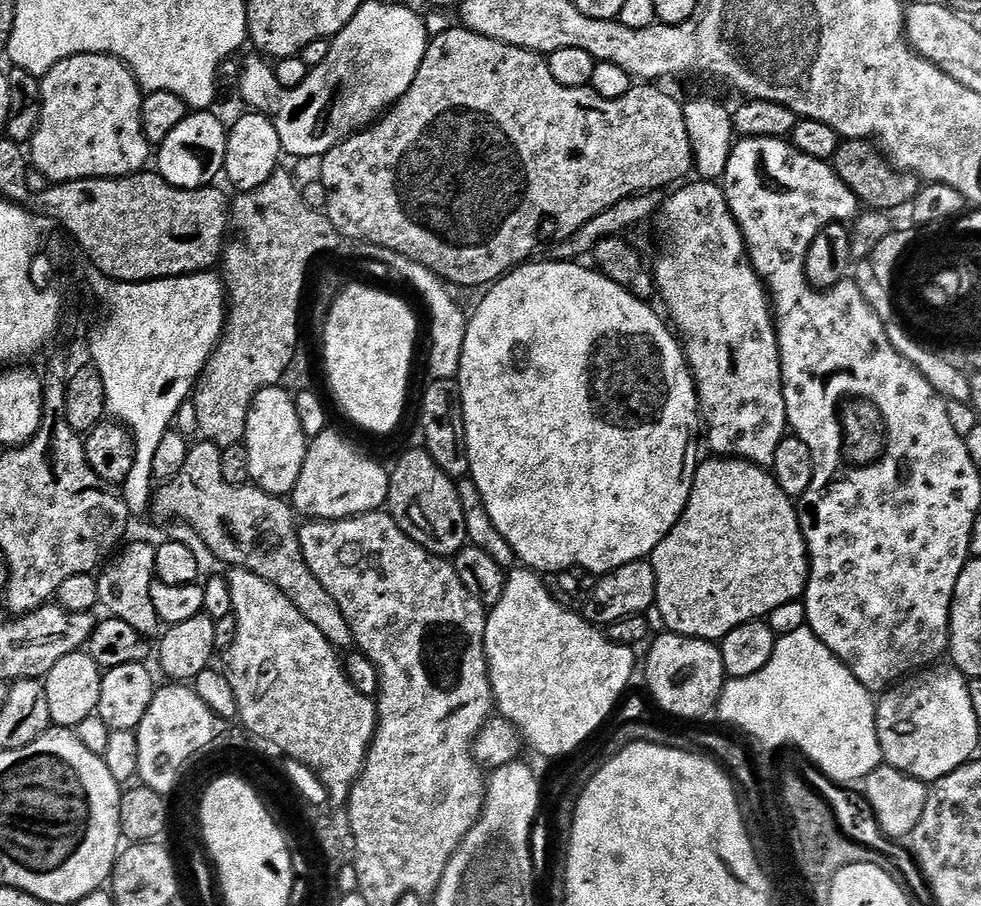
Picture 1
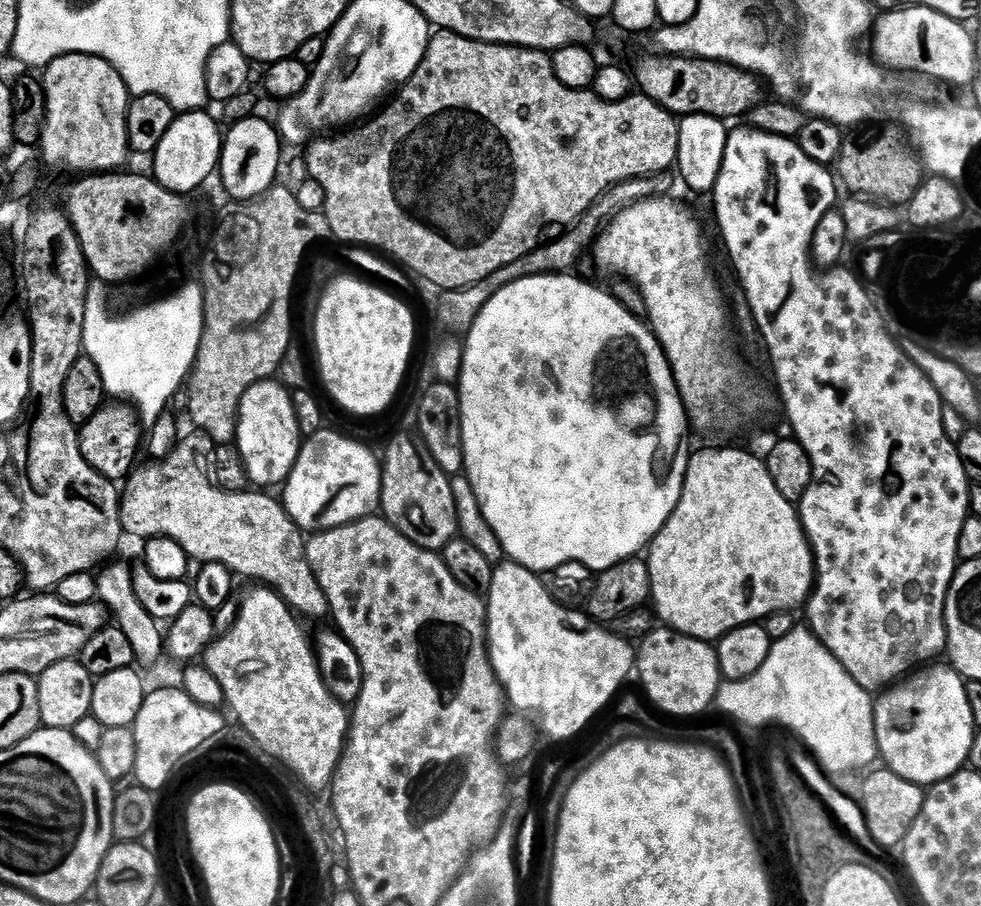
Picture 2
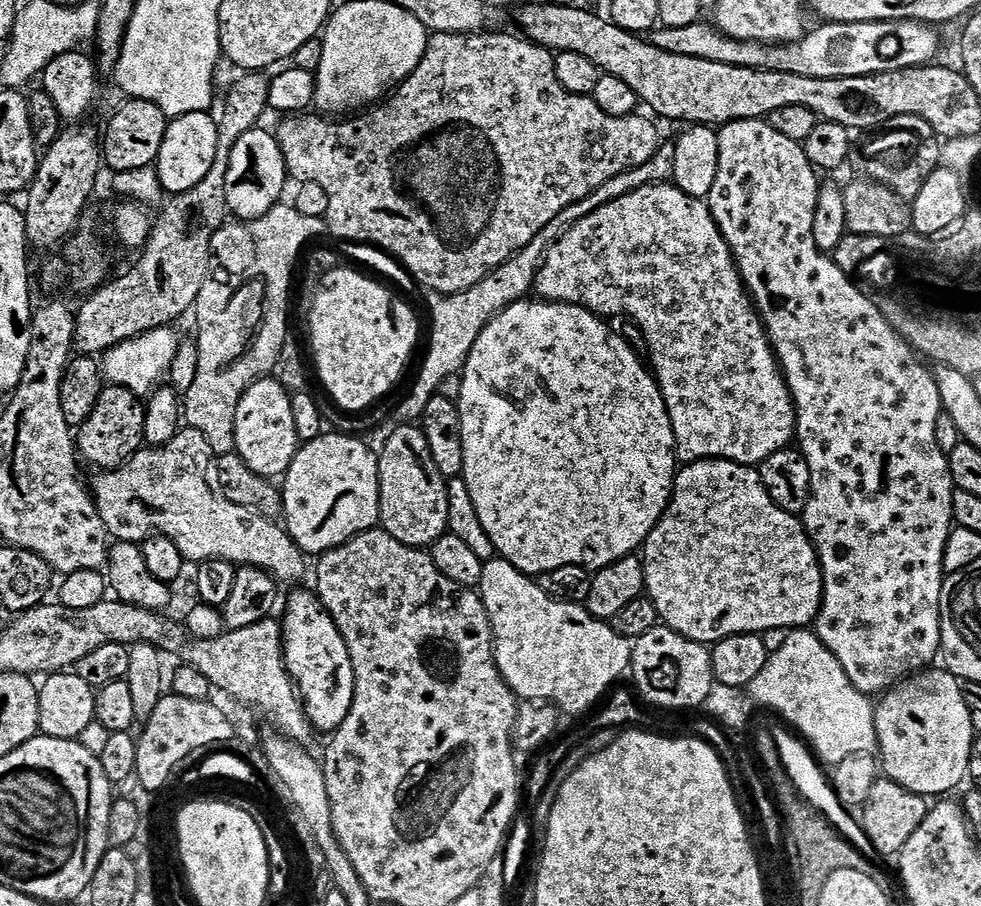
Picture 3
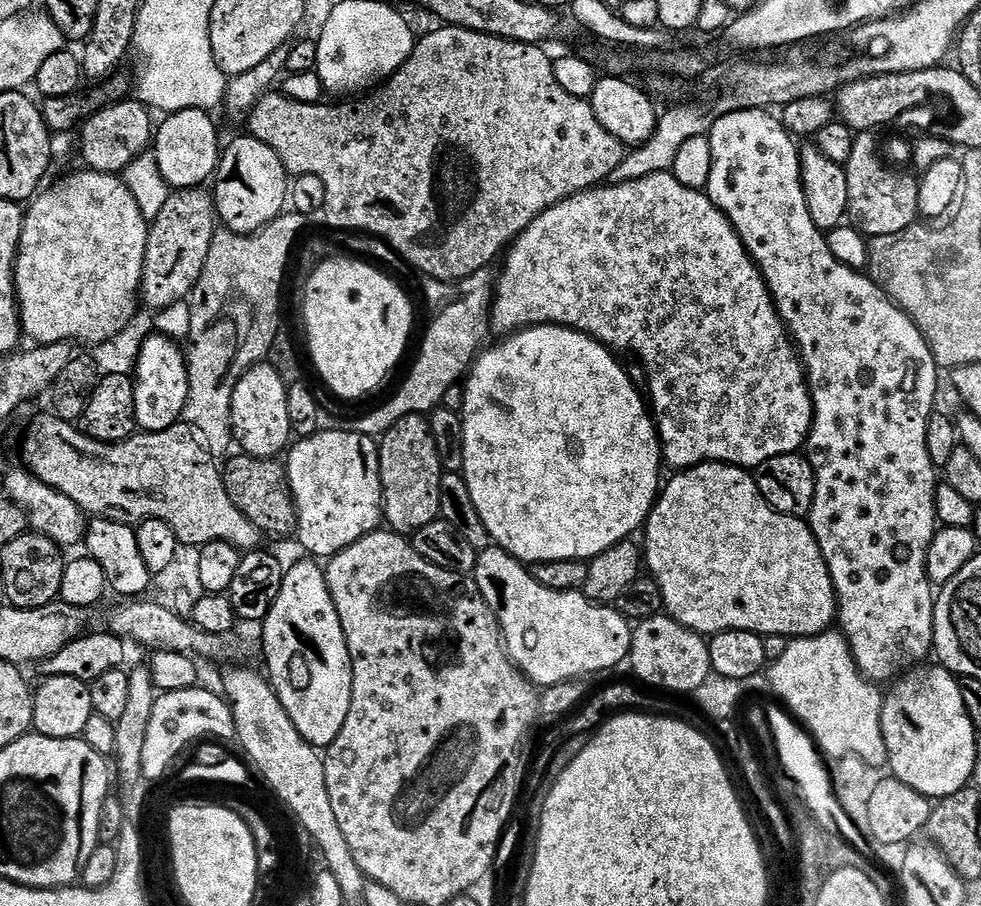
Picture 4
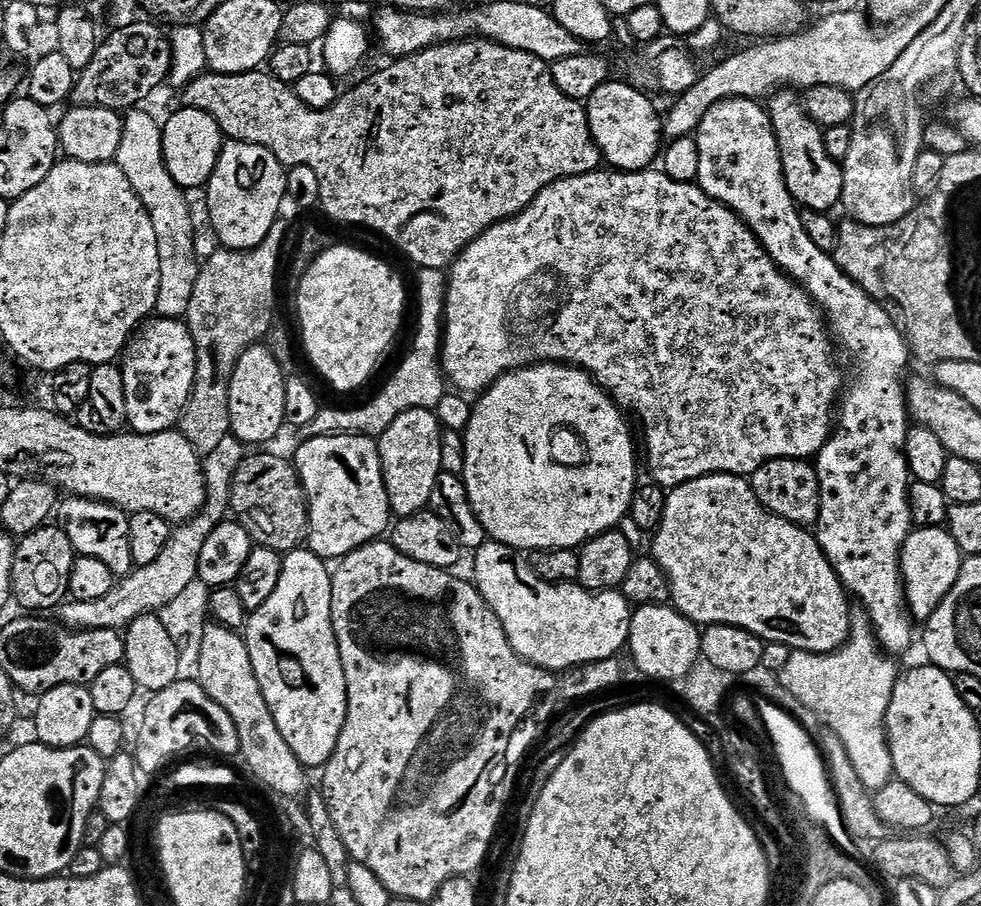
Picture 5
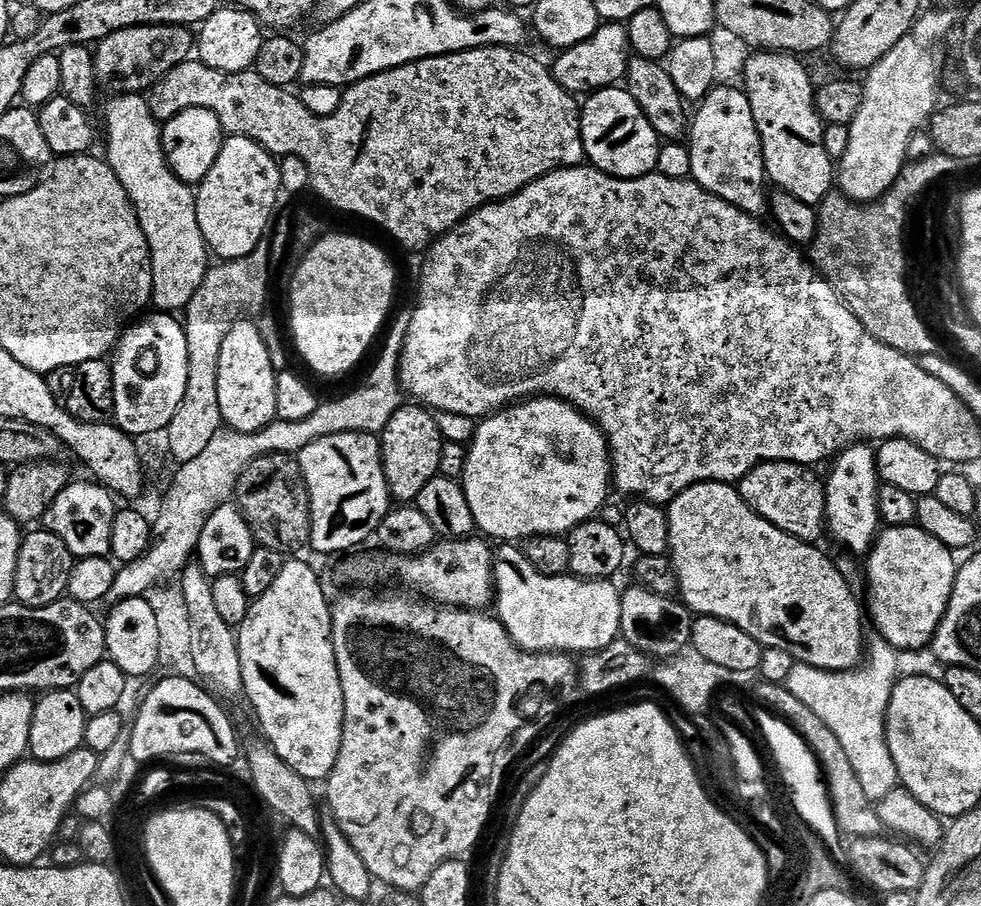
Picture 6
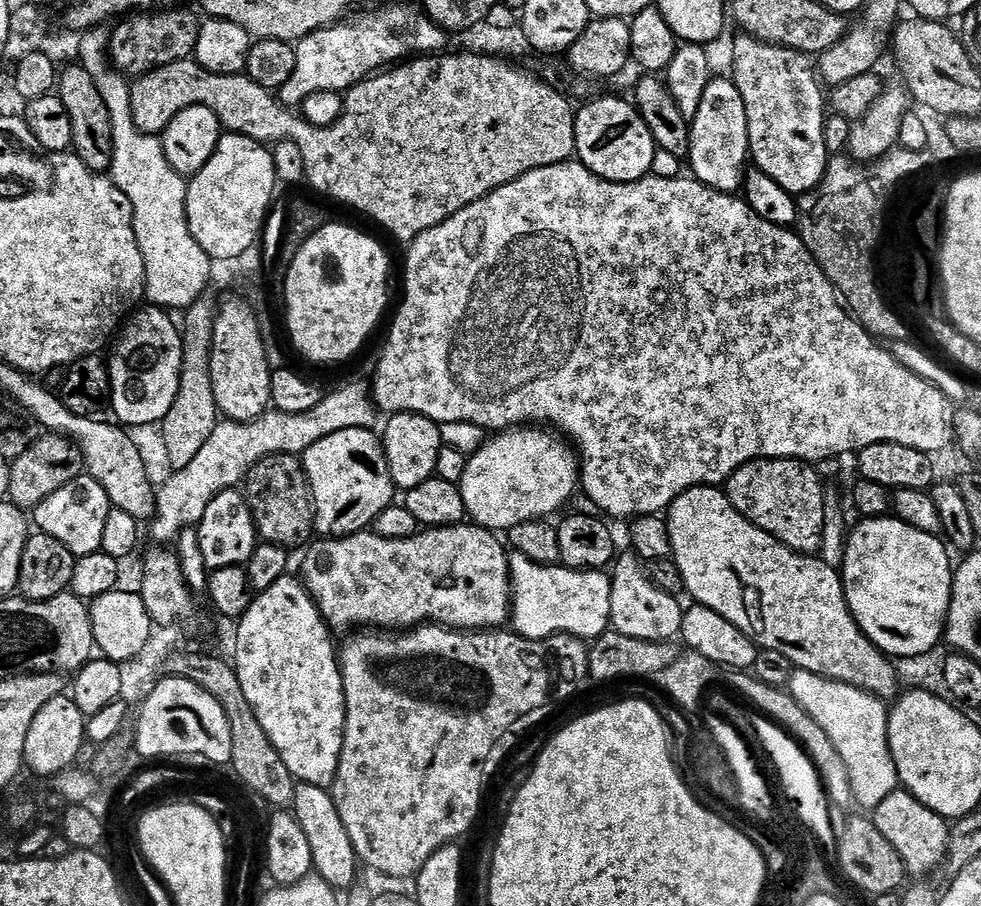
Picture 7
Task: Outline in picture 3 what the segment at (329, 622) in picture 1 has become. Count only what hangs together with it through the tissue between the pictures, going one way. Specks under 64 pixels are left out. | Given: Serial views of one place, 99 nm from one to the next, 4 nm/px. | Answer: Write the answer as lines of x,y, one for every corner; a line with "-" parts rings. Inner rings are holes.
184,426
163,446
141,447
124,464
101,471
101,476
96,481
91,481
90,491
96,497
98,514
102,514
102,522
108,528
109,537
120,542
140,544
149,536
160,533
172,539
174,546
178,546
188,562
229,560
237,566
254,565
262,568
280,582
302,579
306,556
287,531
273,517
263,516
252,508
230,502
210,483
209,473
207,476
204,471
207,468
209,471
213,456
210,442
206,442
206,438
198,434
198,430

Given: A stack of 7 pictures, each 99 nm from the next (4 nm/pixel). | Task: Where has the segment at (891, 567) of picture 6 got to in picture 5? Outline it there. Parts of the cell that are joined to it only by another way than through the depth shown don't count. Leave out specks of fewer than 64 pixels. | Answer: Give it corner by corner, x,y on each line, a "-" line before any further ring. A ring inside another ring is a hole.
917,527
906,538
900,551
900,576
904,580
904,598
909,613
916,622
926,622
941,602
950,594
960,576
962,553
947,527

